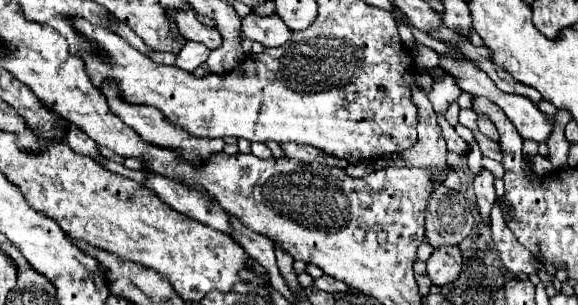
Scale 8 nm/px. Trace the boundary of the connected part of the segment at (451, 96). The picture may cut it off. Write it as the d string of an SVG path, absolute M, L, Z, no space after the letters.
M445 74L443 82L433 84L433 90L431 90L431 94L427 98L431 100L435 112L445 112L449 102L455 102L459 98L459 94L461 92L451 84L451 80L447 80L447 74Z

